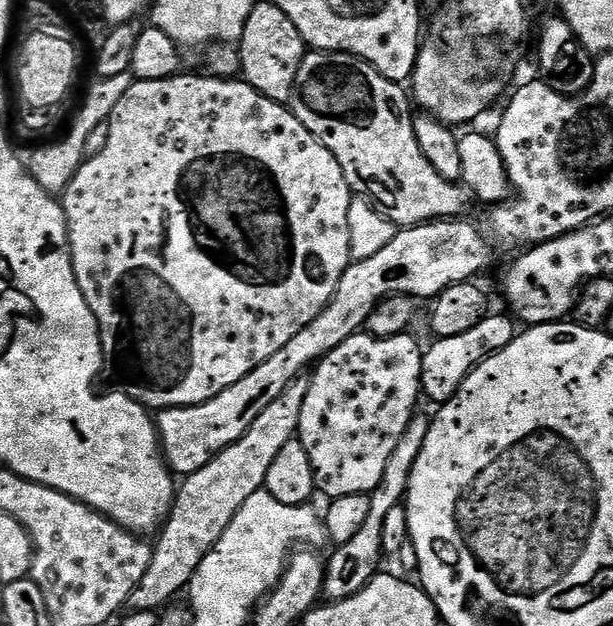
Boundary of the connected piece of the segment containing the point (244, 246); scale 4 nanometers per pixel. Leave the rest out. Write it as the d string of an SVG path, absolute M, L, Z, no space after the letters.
M177 72L162 80L133 81L132 86L126 88L126 96L122 96L122 100L118 100L118 104L114 104L114 112L108 117L106 123L108 135L104 138L104 147L93 158L92 155L85 157L82 165L76 170L74 180L70 180L70 184L64 189L62 195L64 219L68 225L68 251L72 257L74 276L78 280L78 288L82 288L82 296L86 296L86 304L90 304L90 312L94 312L96 317L107 373L112 373L113 380L120 385L117 387L123 393L129 394L133 400L141 402L144 407L156 412L168 410L171 406L200 406L206 400L226 392L226 388L238 384L238 380L242 380L242 376L246 376L251 370L258 368L258 364L270 360L270 356L274 356L274 352L278 352L278 348L286 348L286 344L290 344L290 340L294 340L294 336L298 336L298 332L302 332L302 328L306 328L306 324L310 324L310 320L314 320L314 316L318 316L318 312L322 312L322 308L326 308L326 304L330 304L330 300L338 288L338 280L342 280L346 268L353 261L350 252L350 204L354 195L352 189L348 187L348 181L338 160L334 160L332 153L293 116L291 109L285 103L275 102L262 96L249 82L237 80L235 77L209 76L207 73L204 73L205 75L184 73Z

